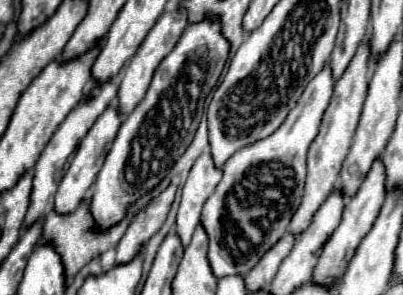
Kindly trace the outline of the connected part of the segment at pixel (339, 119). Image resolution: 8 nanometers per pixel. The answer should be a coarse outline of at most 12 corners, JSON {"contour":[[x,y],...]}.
{"contour":[[360,43],[336,81],[308,151],[306,191],[290,223],[300,235],[338,181],[370,75]]}

